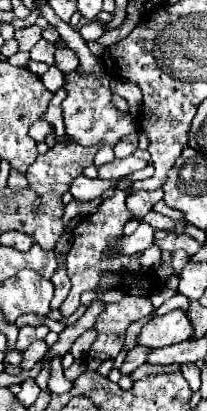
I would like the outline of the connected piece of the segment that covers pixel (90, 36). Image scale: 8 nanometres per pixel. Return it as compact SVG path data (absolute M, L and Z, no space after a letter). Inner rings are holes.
M91 22L91 24L85 24L85 26L81 26L81 30L79 30L79 34L81 34L81 38L85 40L85 42L91 42L91 40L97 40L99 36L103 36L103 28L95 22Z

